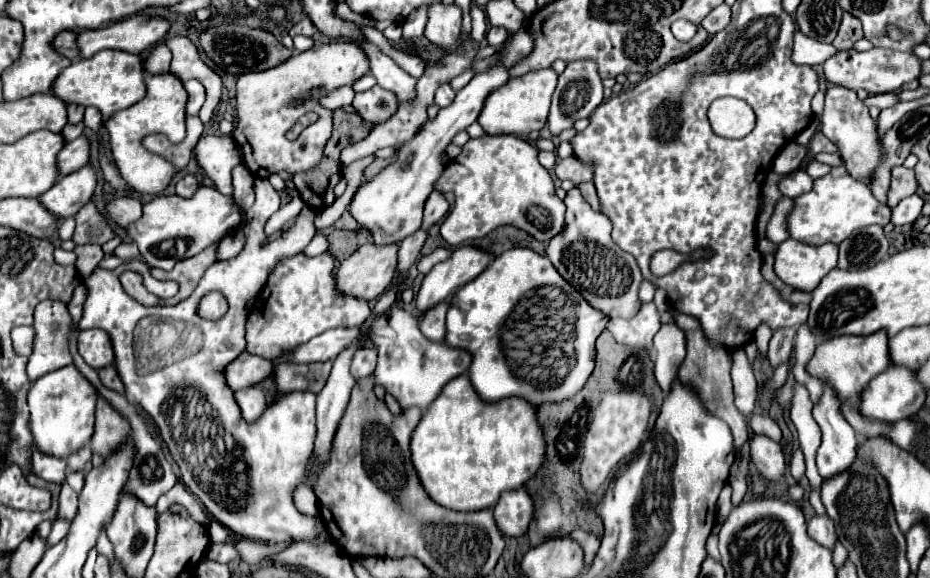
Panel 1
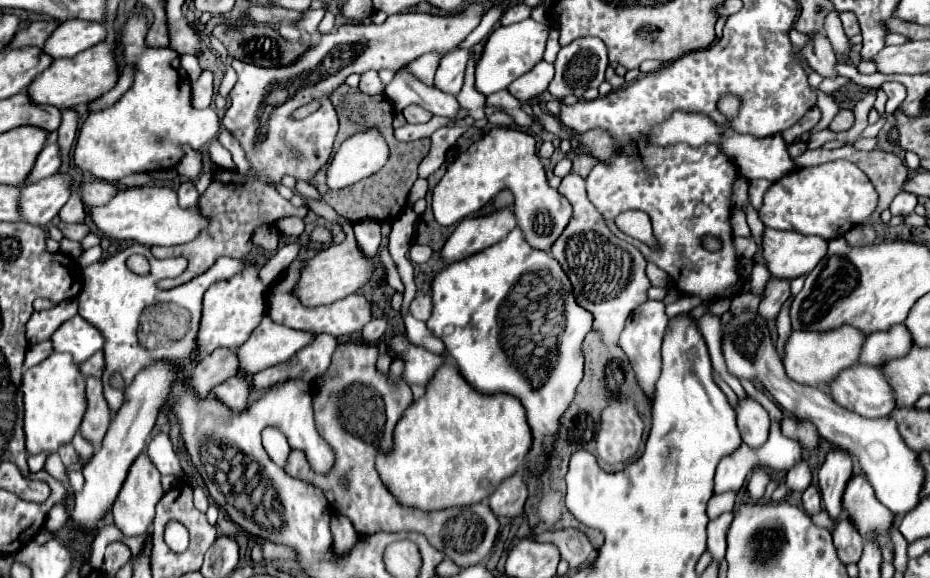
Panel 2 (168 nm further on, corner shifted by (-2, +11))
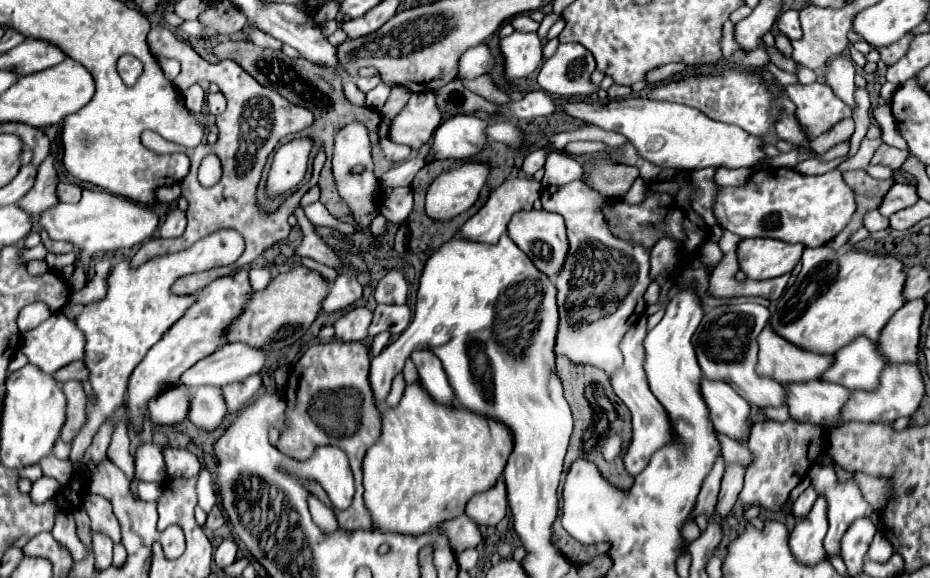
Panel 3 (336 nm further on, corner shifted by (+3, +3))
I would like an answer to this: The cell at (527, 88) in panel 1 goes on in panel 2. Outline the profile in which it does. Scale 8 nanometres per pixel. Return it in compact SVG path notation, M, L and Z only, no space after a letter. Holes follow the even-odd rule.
M539 62L531 72L523 74L521 78L517 78L511 86L509 92L523 102L531 102L531 100L539 100L539 96L547 90L549 82L553 78L553 64L549 62Z

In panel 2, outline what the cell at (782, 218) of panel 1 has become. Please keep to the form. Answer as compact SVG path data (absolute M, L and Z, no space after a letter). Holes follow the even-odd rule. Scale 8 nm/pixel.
M749 180L749 200L751 200L755 210L761 206L765 188L769 188L769 186L771 186L769 180Z

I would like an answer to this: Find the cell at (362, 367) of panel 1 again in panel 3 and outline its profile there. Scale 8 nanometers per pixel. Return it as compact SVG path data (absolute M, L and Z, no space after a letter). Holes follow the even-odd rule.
M378 304L374 310L374 320L368 328L368 340L372 340L376 334L390 330L392 334L402 334L408 324L412 320L412 310L404 304L404 306L386 306L386 304Z

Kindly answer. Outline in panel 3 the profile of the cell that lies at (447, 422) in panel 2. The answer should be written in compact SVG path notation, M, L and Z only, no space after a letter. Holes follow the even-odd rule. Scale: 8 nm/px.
M420 384L406 386L406 392L396 408L384 412L384 432L380 440L368 448L364 456L364 502L382 532L424 534L436 524L464 514L472 496L486 492L496 484L512 454L512 430L484 414L468 412L460 404L438 404Z

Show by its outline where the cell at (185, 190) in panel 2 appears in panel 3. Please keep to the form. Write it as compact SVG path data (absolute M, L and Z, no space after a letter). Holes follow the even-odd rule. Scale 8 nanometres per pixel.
M174 208L166 222L160 226L160 236L162 238L176 238L176 236L182 236L186 228L186 212L182 212L180 208Z

